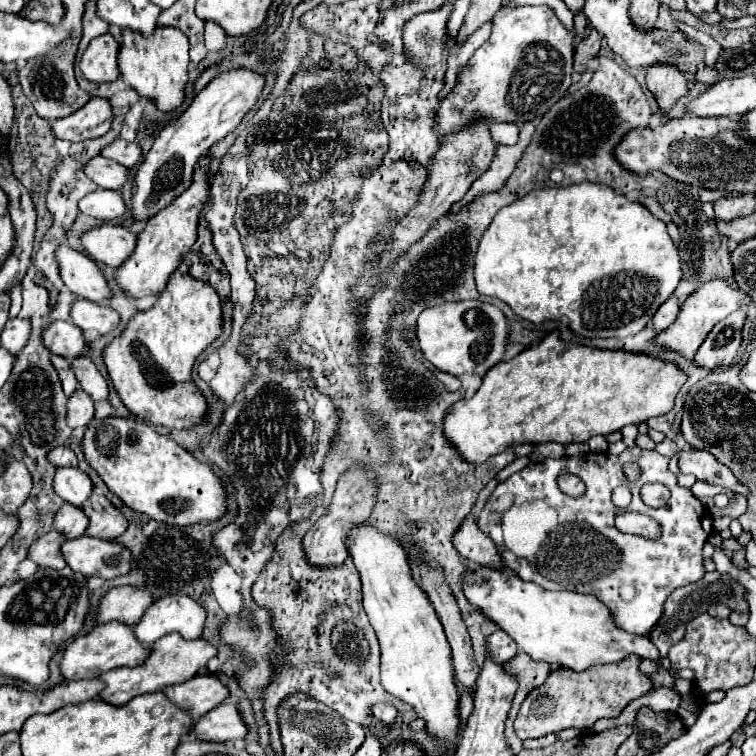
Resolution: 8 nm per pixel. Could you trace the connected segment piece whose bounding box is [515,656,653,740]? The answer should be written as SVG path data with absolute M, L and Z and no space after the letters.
M627 656L619 664L595 664L583 672L551 670L547 680L523 700L515 718L515 734L527 740L565 728L591 728L601 718L617 718L631 700L647 694L651 686L653 682L639 672L639 656Z

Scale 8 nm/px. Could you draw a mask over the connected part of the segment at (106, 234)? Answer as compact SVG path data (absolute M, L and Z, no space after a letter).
M101 224L83 232L81 244L89 258L117 268L127 260L131 248L135 248L135 236L119 224Z

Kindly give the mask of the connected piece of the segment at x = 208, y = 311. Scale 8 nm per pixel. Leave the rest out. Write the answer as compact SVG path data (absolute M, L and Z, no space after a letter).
M175 270L171 274L171 280L167 282L165 290L159 294L157 302L145 310L137 312L125 326L125 330L113 338L111 344L103 348L103 362L107 366L111 384L121 398L123 406L139 420L155 426L167 426L167 428L189 428L207 412L207 404L203 394L199 394L193 378L191 368L201 350L211 346L215 338L221 334L221 302L217 292L205 284L199 278L193 278L189 274L181 274Z

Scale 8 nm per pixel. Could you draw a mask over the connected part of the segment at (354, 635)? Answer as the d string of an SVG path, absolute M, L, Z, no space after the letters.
M339 622L333 628L331 646L335 650L335 656L345 660L347 664L357 664L357 666L363 666L371 652L371 646L363 630L357 628L353 622Z

